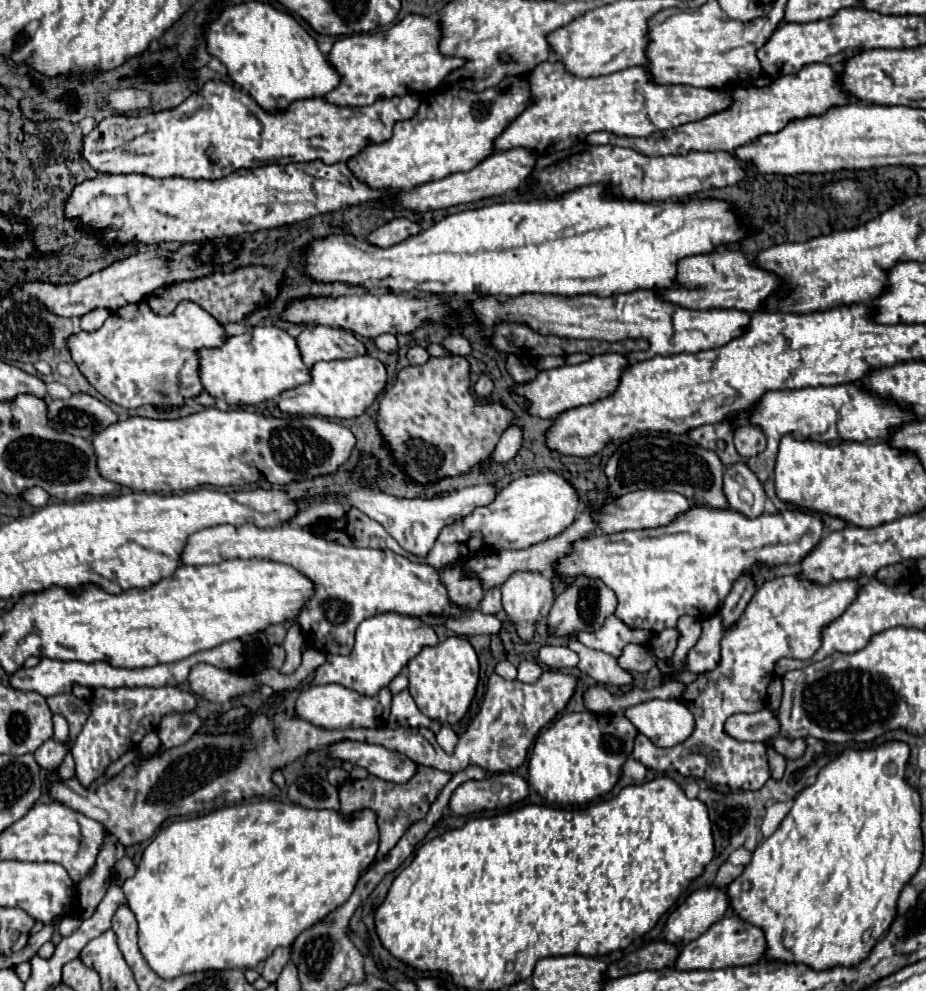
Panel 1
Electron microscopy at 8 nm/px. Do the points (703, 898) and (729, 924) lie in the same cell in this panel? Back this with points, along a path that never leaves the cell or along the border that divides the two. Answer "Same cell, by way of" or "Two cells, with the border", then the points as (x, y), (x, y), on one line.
Two cells, with the border (679, 948), (700, 937), (702, 933), (705, 933), (714, 923), (720, 921), (729, 911)

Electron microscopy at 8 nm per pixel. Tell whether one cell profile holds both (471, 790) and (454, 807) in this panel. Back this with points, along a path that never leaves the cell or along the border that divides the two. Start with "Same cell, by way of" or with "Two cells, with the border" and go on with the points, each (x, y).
Same cell, by way of (466, 800)

